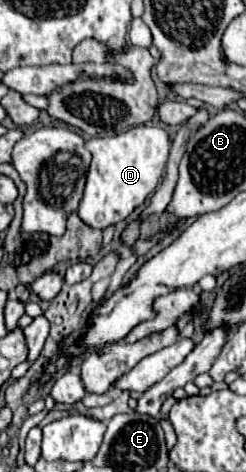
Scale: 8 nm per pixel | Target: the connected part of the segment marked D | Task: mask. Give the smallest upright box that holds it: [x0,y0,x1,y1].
[77,124,171,230]

